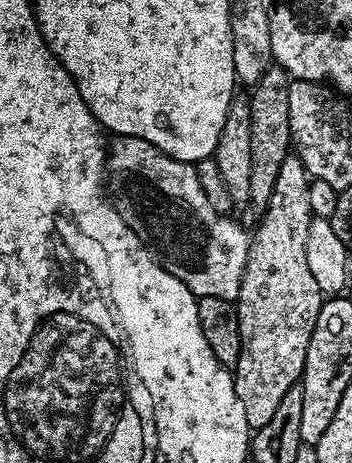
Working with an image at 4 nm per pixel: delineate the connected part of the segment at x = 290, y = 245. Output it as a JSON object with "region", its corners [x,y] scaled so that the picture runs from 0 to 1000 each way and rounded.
{"region":[[[824,333],[804,359],[793,359],[781,410],[770,419],[764,443],[747,454],[753,471],[733,488],[730,503],[716,503],[707,521],[702,566],[668,650],[685,762],[673,793],[659,797],[662,840],[676,868],[690,877],[690,894],[707,922],[719,929],[759,920],[759,909],[781,894],[793,868],[804,868],[804,851],[841,836],[855,810],[866,806],[872,747],[884,739],[884,721],[895,713],[895,695],[906,687],[918,654],[918,633],[898,616],[884,581],[872,577],[872,505],[884,497],[884,479],[895,473],[884,454],[881,395],[881,376],[841,333]]]}

